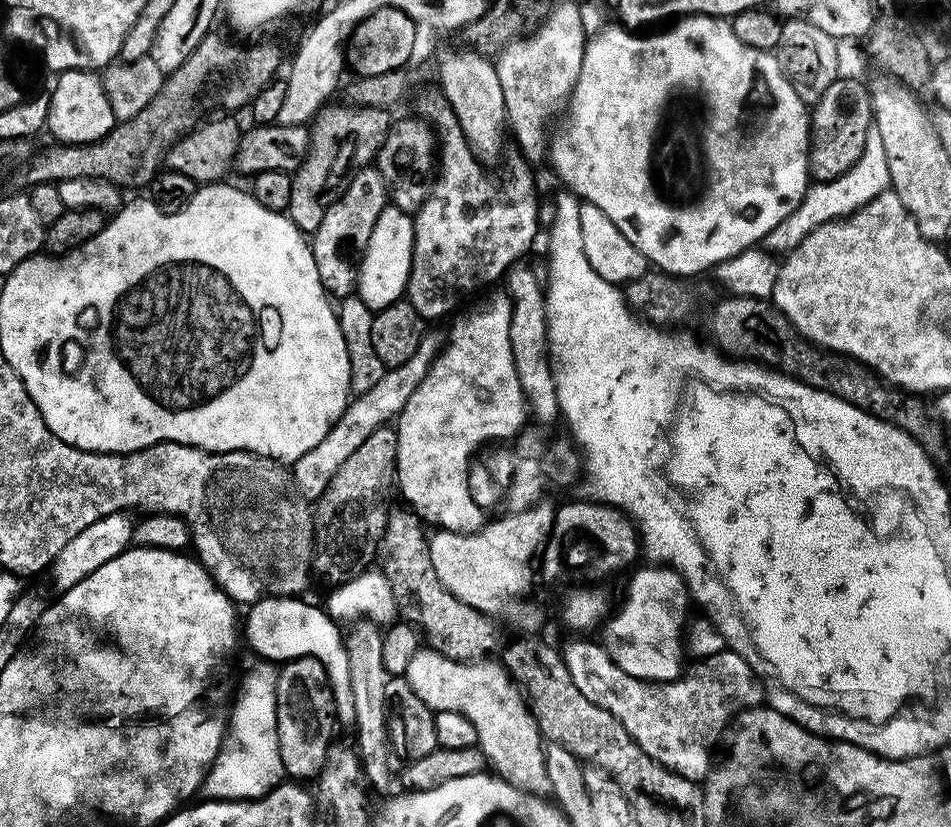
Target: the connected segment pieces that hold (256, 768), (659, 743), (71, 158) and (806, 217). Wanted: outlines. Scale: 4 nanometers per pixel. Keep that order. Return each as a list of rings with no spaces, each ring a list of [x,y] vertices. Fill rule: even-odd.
[[[252,672],[244,680],[244,689],[241,690],[236,705],[233,708],[231,705],[224,742],[220,745],[215,762],[204,775],[202,792],[212,802],[254,802],[257,797],[264,796],[281,783],[284,775],[280,740],[276,736],[276,686],[272,676],[268,677],[264,672]]]
[[[588,644],[574,645],[568,656],[566,652],[566,663],[578,687],[614,713],[643,752],[661,754],[685,748],[688,753],[684,756],[683,771],[692,778],[705,777],[713,767],[712,747],[719,742],[720,735],[722,740],[737,713],[759,705],[766,696],[761,677],[735,650],[697,659],[697,664],[689,663],[678,676],[663,682],[631,676],[627,667],[619,668],[612,661],[606,649],[592,649]]]
[[[209,34],[202,38],[202,42],[188,55],[186,62],[178,66],[174,71],[167,73],[164,84],[154,94],[152,101],[134,118],[122,120],[115,124],[110,131],[101,138],[89,144],[61,144],[52,142],[49,148],[44,148],[35,153],[22,170],[17,171],[14,180],[24,185],[54,184],[70,178],[94,178],[105,180],[115,184],[121,190],[127,188],[140,188],[151,185],[156,173],[161,171],[165,163],[168,149],[176,143],[180,137],[191,132],[209,115],[211,108],[220,107],[220,110],[236,110],[251,105],[252,99],[271,82],[280,68],[280,48],[276,44],[256,44],[253,48],[238,48],[228,40],[223,40],[217,34]]]
[[[873,130],[868,133],[867,144],[863,154],[856,162],[850,165],[840,176],[833,180],[813,183],[805,192],[795,212],[790,213],[770,233],[764,236],[762,244],[770,250],[786,254],[795,249],[810,229],[834,220],[841,216],[851,216],[862,206],[866,206],[876,196],[889,191],[892,179],[888,169],[888,156],[885,153],[885,144],[880,133]]]

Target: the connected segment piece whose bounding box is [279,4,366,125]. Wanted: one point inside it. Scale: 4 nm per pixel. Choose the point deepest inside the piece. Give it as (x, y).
(319, 62)

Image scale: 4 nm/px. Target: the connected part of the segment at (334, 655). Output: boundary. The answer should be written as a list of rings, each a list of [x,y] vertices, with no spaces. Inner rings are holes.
[[[264,596],[262,599],[257,600],[255,604],[251,605],[247,609],[248,617],[243,617],[242,620],[242,636],[244,639],[244,636],[246,639],[248,639],[248,644],[250,647],[253,648],[254,651],[257,652],[260,656],[265,656],[266,659],[272,660],[276,656],[276,640],[285,640],[286,643],[288,643],[288,656],[292,658],[297,658],[300,656],[313,656],[314,658],[318,659],[320,662],[322,662],[322,666],[326,670],[326,674],[328,675],[328,684],[332,688],[332,702],[333,705],[340,706],[340,704],[345,704],[345,706],[352,706],[354,702],[354,693],[351,690],[351,682],[350,682],[350,658],[347,657],[347,646],[345,644],[345,633],[340,628],[341,625],[337,623],[337,621],[333,620],[331,616],[328,615],[327,611],[323,607],[320,608],[316,604],[311,604],[310,601],[304,600],[308,598],[301,598],[300,596]]]

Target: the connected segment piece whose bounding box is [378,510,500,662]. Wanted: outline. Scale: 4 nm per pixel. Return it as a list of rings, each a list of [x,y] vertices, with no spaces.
[[[389,511],[388,524],[384,528],[384,537],[380,539],[378,549],[379,559],[384,559],[382,571],[394,590],[399,615],[420,629],[426,637],[427,643],[440,654],[448,657],[450,661],[476,662],[487,657],[487,652],[494,651],[500,644],[500,628],[496,625],[499,623],[493,617],[481,612],[480,609],[472,608],[466,602],[460,601],[453,592],[446,590],[446,586],[442,586],[442,578],[438,578],[438,574],[434,570],[430,536],[424,533],[425,525],[415,512],[403,511]]]

